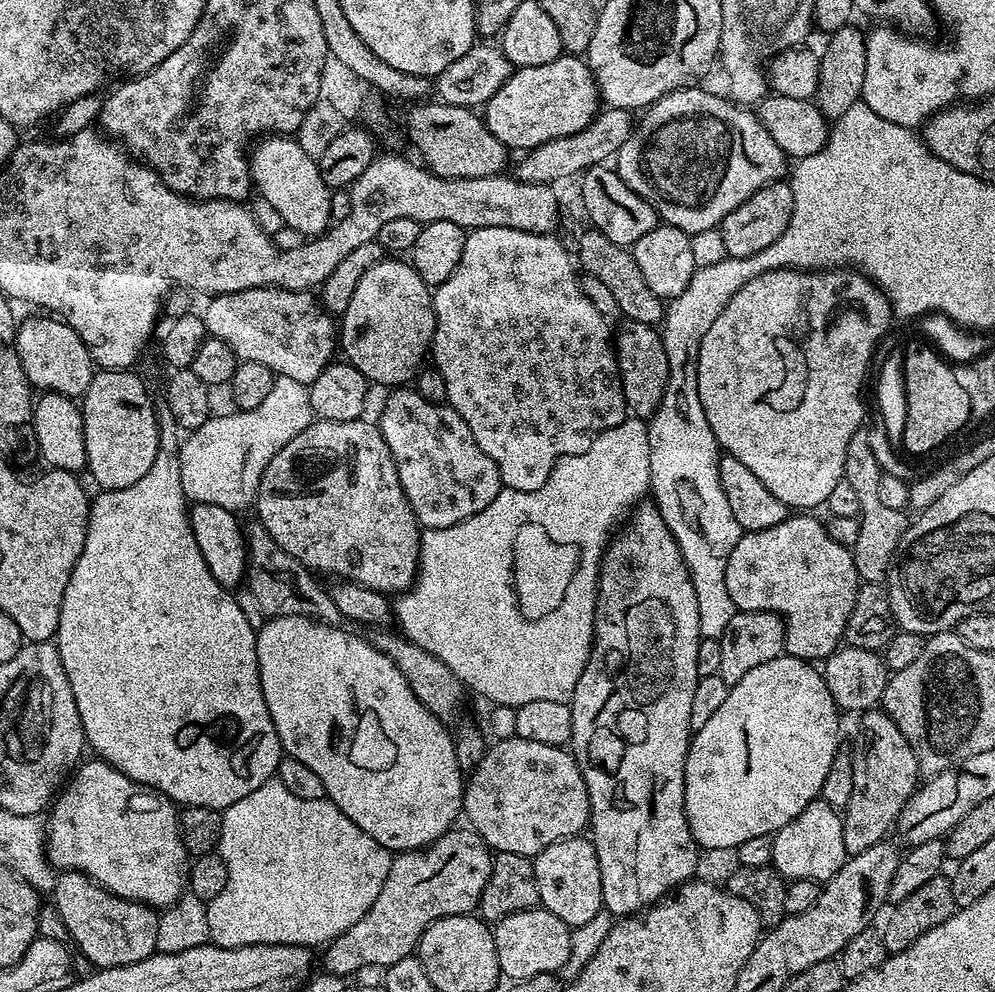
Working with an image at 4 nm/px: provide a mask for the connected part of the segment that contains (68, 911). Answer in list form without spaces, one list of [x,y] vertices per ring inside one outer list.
[[[61,871],[50,893],[62,922],[70,934],[75,951],[90,958],[93,969],[117,968],[142,962],[156,952],[158,942],[157,909],[107,892],[81,872]]]

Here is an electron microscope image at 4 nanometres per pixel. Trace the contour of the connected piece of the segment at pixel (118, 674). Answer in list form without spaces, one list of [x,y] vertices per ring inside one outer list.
[[[166,406],[157,407],[156,421],[160,424],[158,454],[154,458],[154,466],[150,466],[139,485],[134,488],[100,490],[97,491],[97,496],[95,493],[91,497],[88,506],[86,546],[82,546],[82,554],[70,574],[70,582],[66,582],[66,594],[62,602],[62,614],[58,618],[54,643],[60,651],[60,661],[66,670],[74,702],[78,706],[78,718],[84,727],[87,747],[91,751],[93,748],[96,751],[93,753],[99,759],[105,760],[134,782],[143,784],[146,788],[155,788],[161,796],[167,796],[177,806],[202,806],[223,810],[234,806],[234,802],[246,798],[246,794],[258,790],[258,786],[276,776],[282,749],[278,734],[274,730],[274,722],[270,718],[270,710],[266,710],[266,698],[262,694],[256,653],[257,629],[246,618],[235,595],[229,589],[223,588],[218,578],[214,578],[214,574],[210,574],[210,566],[206,566],[206,558],[202,558],[202,550],[198,550],[198,542],[192,529],[190,504],[182,490],[182,440],[179,435],[176,437],[178,425],[174,414],[170,414]]]

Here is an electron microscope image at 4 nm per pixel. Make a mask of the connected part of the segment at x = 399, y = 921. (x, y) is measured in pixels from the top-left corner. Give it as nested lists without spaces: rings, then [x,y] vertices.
[[[453,826],[449,828],[446,834],[442,834],[439,838],[428,845],[427,848],[417,848],[415,852],[402,852],[392,857],[392,865],[390,866],[390,874],[386,874],[386,882],[382,882],[382,891],[379,892],[378,898],[374,898],[374,906],[370,906],[370,910],[366,910],[366,914],[362,918],[358,918],[358,922],[354,922],[354,926],[350,926],[350,930],[346,930],[337,940],[333,940],[331,944],[323,949],[324,952],[324,968],[332,976],[352,976],[355,972],[360,972],[364,968],[364,964],[368,968],[377,968],[383,970],[389,968],[394,962],[399,962],[401,958],[413,955],[417,951],[422,934],[434,922],[438,922],[438,918],[450,918],[451,916],[466,916],[477,911],[480,899],[482,898],[482,890],[486,890],[486,878],[490,878],[490,870],[492,869],[493,851],[489,848],[488,843],[482,839],[480,835],[472,831],[471,827]]]

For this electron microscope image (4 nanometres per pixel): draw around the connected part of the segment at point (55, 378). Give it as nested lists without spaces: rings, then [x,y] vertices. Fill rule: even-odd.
[[[36,314],[16,329],[16,349],[29,384],[41,393],[57,392],[63,396],[82,398],[94,375],[90,350],[63,320],[48,314]]]

